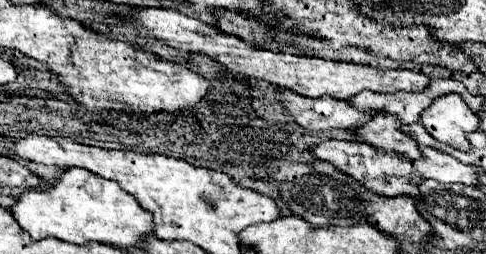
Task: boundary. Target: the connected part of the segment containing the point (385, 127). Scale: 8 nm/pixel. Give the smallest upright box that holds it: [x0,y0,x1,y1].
[355,115,419,159]

